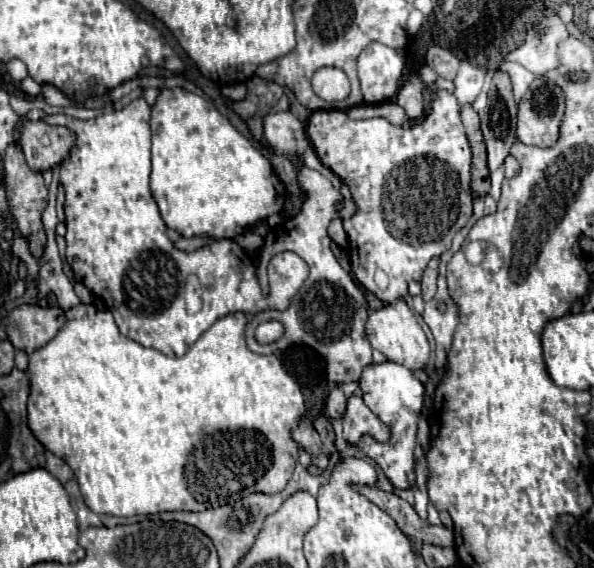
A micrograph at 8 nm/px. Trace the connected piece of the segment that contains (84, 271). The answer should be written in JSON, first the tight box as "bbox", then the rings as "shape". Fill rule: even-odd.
{"bbox":[44,99,288,357],"shape":[[[136,99],[120,111],[112,111],[90,121],[80,121],[68,115],[44,115],[44,121],[48,125],[70,127],[70,131],[78,135],[68,161],[60,167],[60,181],[66,191],[66,261],[70,263],[76,281],[84,283],[94,295],[104,299],[124,337],[164,355],[172,351],[172,355],[182,357],[190,345],[222,315],[234,311],[260,313],[266,309],[288,309],[266,305],[266,297],[262,295],[256,279],[256,267],[235,240],[213,240],[194,253],[186,253],[176,249],[166,237],[166,225],[150,193],[150,105],[144,99]],[[190,273],[196,273],[202,283],[202,307],[198,313],[188,313],[184,303],[182,289]]]}

